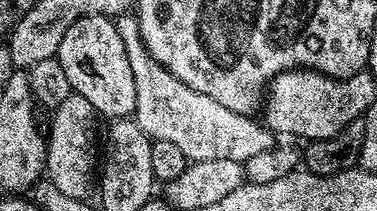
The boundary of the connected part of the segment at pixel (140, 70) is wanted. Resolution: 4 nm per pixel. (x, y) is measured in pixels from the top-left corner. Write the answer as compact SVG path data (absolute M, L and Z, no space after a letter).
M118 17L115 23L120 37L123 38L123 44L127 48L132 73L135 74L136 110L133 118L146 136L153 140L174 143L191 162L194 160L218 160L221 157L227 157L229 161L244 164L251 158L274 149L276 137L268 127L263 128L259 123L251 120L253 118L250 115L227 110L225 106L220 106L219 102L215 102L213 98L208 98L207 95L191 90L185 83L181 83L174 76L168 75L160 65L154 64L142 42L136 17L127 17Z

